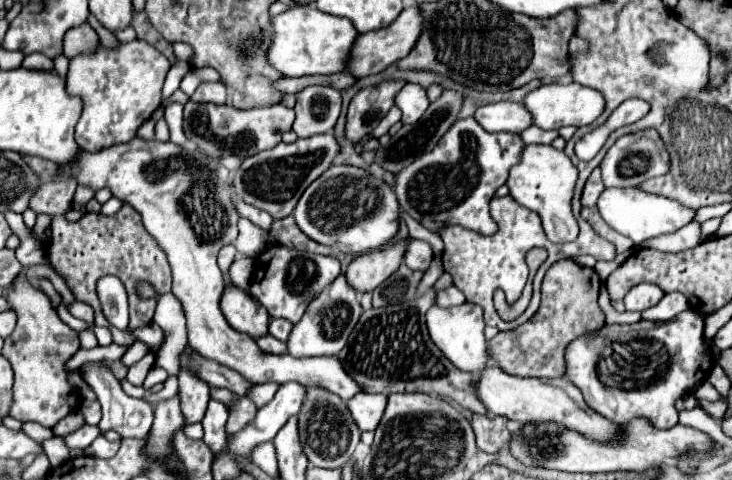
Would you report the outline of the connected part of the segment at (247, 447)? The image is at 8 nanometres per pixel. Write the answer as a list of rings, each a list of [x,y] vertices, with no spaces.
[[[300,382],[282,384],[276,396],[264,408],[258,410],[254,422],[250,422],[244,430],[228,436],[230,452],[248,458],[254,446],[272,440],[276,432],[286,424],[286,420],[300,412],[304,394],[306,394],[306,386]]]

